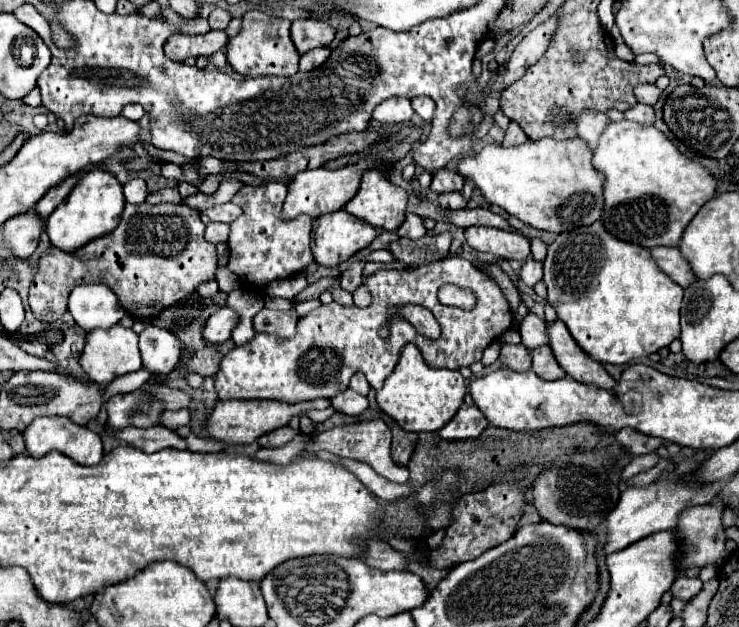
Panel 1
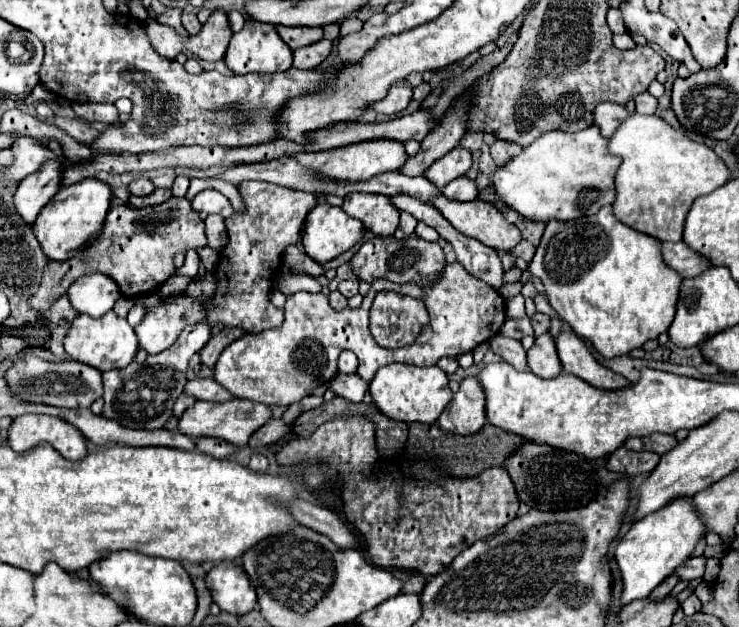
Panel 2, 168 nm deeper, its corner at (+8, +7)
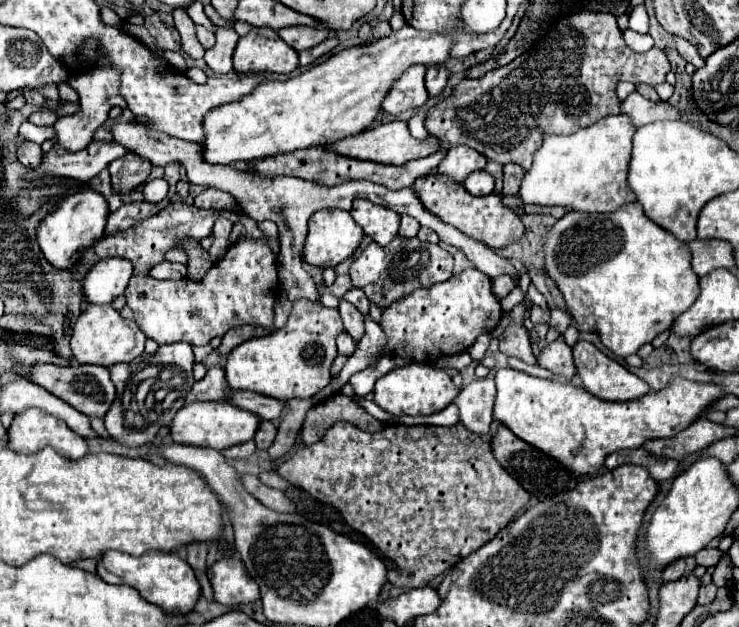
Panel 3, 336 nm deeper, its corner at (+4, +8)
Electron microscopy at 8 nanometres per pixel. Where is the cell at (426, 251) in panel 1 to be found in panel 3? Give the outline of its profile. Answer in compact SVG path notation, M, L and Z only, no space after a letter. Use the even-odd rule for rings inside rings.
M397 236L387 246L371 242L363 254L351 264L349 276L355 288L361 288L371 302L385 308L415 288L429 288L453 276L453 256L439 244L421 242L419 238Z

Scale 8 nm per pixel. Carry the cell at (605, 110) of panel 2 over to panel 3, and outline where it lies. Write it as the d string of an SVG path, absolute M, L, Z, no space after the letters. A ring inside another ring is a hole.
M637 92L629 94L621 102L619 108L625 116L629 116L629 120L633 122L635 128L657 122L657 120L677 120L679 118L679 112L673 106L669 106L667 102L651 102Z

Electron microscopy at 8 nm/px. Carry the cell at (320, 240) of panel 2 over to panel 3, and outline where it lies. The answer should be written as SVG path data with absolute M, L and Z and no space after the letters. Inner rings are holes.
M319 210L309 220L309 234L303 248L303 258L319 268L335 268L339 262L349 258L361 244L363 230L345 210Z

